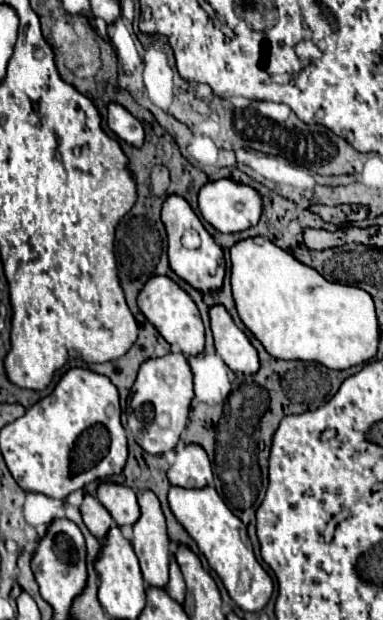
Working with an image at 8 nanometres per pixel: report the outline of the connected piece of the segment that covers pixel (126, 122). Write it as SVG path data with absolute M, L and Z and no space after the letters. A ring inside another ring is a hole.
M111 103L109 115L107 115L107 125L119 139L125 139L125 143L129 143L131 147L143 145L143 137L145 137L143 127L125 107Z

